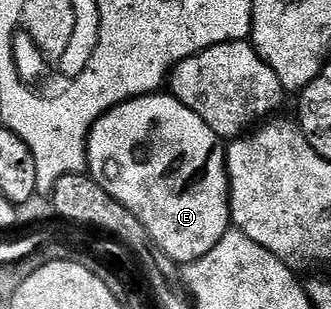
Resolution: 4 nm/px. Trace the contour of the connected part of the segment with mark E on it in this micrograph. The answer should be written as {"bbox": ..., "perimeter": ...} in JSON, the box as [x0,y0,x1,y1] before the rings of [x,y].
{"bbox":[86,91,232,267],"perimeter":[[[159,91],[148,93],[145,97],[133,97],[131,101],[125,101],[123,105],[118,105],[115,109],[109,109],[103,113],[101,119],[94,122],[94,128],[90,131],[86,143],[86,160],[88,173],[94,181],[108,195],[112,195],[113,199],[118,200],[128,211],[136,215],[140,223],[147,229],[149,240],[155,246],[158,244],[158,249],[164,256],[179,261],[179,266],[185,267],[191,265],[193,261],[200,260],[204,255],[208,255],[208,251],[212,251],[212,247],[216,247],[216,243],[220,243],[222,237],[227,236],[232,222],[229,209],[229,181],[226,178],[226,151],[223,142],[216,135],[216,131],[212,131],[212,127],[208,127],[208,123],[204,123],[204,119],[196,115],[196,111],[184,107],[184,103],[171,97],[169,92]]]}

